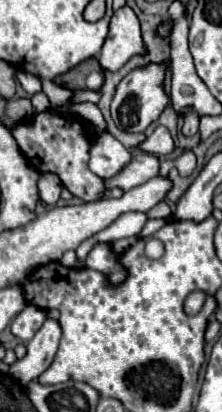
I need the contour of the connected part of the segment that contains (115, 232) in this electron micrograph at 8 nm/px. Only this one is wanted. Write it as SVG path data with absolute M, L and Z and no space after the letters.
M122 213L112 225L108 225L106 229L102 229L102 231L98 231L96 235L92 235L92 237L88 237L86 241L82 241L80 243L80 247L76 249L76 255L78 255L78 259L84 259L86 255L88 255L88 251L96 245L96 243L110 243L110 241L116 241L116 239L124 239L124 237L134 237L134 235L138 235L140 231L142 231L142 227L144 227L144 223L146 223L146 215L144 213Z

